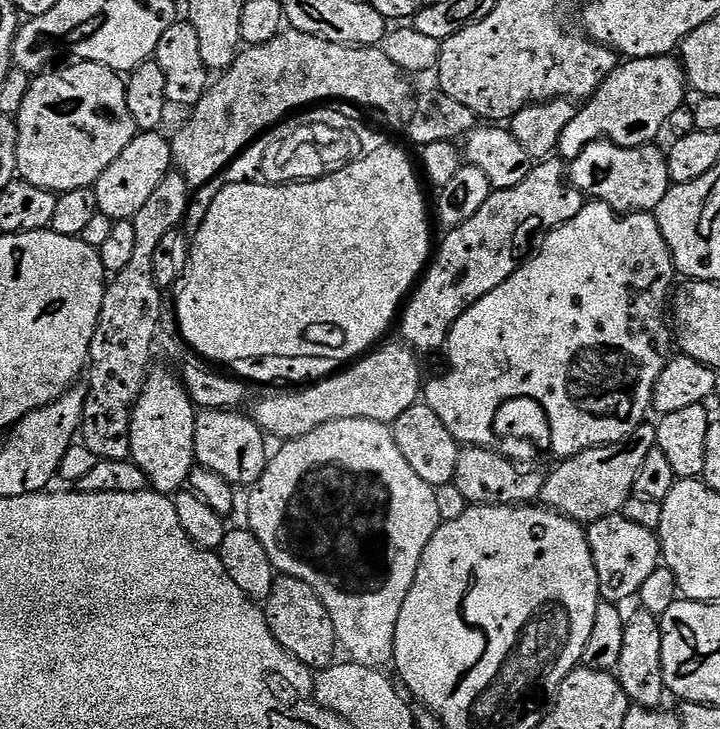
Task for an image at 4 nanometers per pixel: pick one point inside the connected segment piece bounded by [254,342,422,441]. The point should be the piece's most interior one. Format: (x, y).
(381, 386)

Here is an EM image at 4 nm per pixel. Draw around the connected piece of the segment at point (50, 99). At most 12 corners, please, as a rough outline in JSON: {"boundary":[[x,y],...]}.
{"boundary":[[121,73],[29,83],[19,179],[91,188],[138,135]]}

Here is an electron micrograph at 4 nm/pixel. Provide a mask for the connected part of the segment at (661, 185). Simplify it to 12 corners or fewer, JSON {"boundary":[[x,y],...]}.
{"boundary":[[587,144],[566,179],[615,212],[655,213],[665,149]]}

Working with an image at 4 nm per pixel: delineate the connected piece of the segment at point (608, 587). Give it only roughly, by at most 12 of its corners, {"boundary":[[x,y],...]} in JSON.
{"boundary":[[623,514],[586,531],[601,601],[661,567],[659,535]]}

